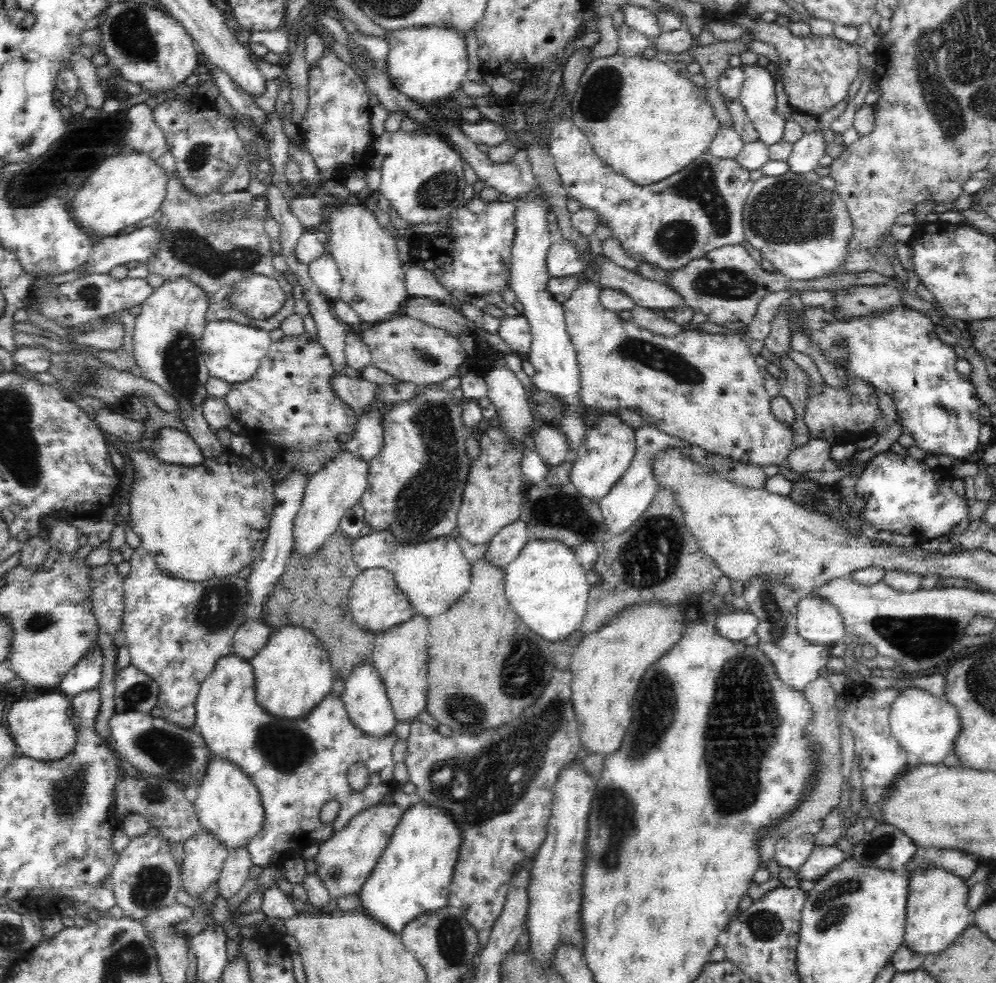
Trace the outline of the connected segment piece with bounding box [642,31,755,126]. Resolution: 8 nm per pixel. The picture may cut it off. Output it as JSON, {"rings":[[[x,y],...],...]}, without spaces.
{"rings":[[[744,31],[742,36],[734,41],[713,41],[712,43],[704,44],[704,46],[700,46],[698,48],[691,47],[690,49],[682,52],[682,54],[659,51],[655,48],[655,44],[652,43],[650,45],[650,48],[644,50],[642,56],[645,59],[658,59],[661,62],[668,64],[670,63],[672,65],[676,62],[692,63],[696,61],[696,63],[698,63],[698,65],[701,67],[702,75],[704,75],[704,78],[706,79],[706,89],[704,89],[704,92],[706,90],[706,97],[708,99],[708,102],[710,102],[712,109],[714,110],[715,118],[718,119],[721,125],[728,126],[732,121],[732,118],[729,109],[727,108],[727,104],[726,102],[724,102],[724,99],[722,99],[719,90],[719,75],[723,72],[724,68],[729,66],[730,57],[732,55],[740,55],[746,52],[746,45],[748,45],[753,40],[755,40],[755,38],[753,38],[753,36],[750,36],[747,31]]]}

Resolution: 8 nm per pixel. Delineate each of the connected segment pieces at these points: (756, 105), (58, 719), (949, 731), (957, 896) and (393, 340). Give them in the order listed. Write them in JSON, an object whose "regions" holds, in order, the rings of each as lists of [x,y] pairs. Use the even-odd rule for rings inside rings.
{"regions":[[[[758,65],[742,66],[742,71],[745,80],[739,101],[759,140],[772,146],[782,140],[786,122],[777,112],[775,80],[766,68]]],[[[57,689],[43,692],[44,696],[21,698],[13,703],[5,719],[8,720],[7,730],[17,744],[18,753],[36,761],[53,761],[72,752],[76,731],[73,717],[68,716],[70,698]]],[[[912,686],[906,688],[892,704],[889,725],[892,735],[906,750],[913,763],[938,764],[954,751],[955,740],[959,738],[961,720],[954,705],[944,696],[935,696],[928,691]]],[[[916,868],[909,873],[909,877],[911,886],[907,900],[904,945],[921,958],[938,955],[952,946],[959,934],[973,923],[972,911],[967,905],[969,888],[965,885],[965,879],[941,868]]],[[[402,312],[394,319],[362,332],[361,339],[371,350],[372,365],[398,380],[415,385],[439,383],[458,374],[458,366],[468,358],[457,338]]]]}

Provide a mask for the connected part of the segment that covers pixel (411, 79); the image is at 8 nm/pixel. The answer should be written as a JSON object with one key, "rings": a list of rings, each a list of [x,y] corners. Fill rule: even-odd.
{"rings":[[[410,27],[390,31],[388,71],[393,86],[407,98],[420,104],[444,100],[460,89],[468,72],[468,52],[464,38],[451,28]]]}

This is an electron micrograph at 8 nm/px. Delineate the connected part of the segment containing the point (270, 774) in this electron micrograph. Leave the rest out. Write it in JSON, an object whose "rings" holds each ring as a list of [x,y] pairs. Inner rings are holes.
{"rings":[[[232,654],[222,658],[216,667],[212,670],[212,673],[204,680],[201,684],[201,689],[199,690],[198,696],[195,702],[195,725],[198,726],[200,734],[204,737],[208,748],[212,756],[217,756],[218,758],[224,760],[225,762],[235,764],[242,772],[248,775],[248,778],[256,785],[258,792],[260,793],[260,798],[262,799],[262,805],[265,811],[265,817],[263,820],[263,829],[256,834],[255,838],[246,846],[249,850],[251,856],[251,862],[254,866],[259,866],[263,870],[270,869],[271,867],[281,865],[290,857],[299,855],[304,848],[312,845],[318,844],[320,841],[328,840],[328,837],[333,835],[335,830],[340,830],[344,828],[348,821],[356,816],[361,811],[367,810],[368,808],[377,806],[381,803],[382,799],[386,794],[391,793],[396,787],[393,772],[394,764],[393,761],[393,746],[394,743],[399,739],[396,733],[393,731],[387,738],[374,740],[372,738],[366,738],[364,734],[361,734],[357,728],[350,722],[347,710],[345,709],[343,700],[341,696],[334,697],[330,695],[330,692],[324,696],[324,700],[318,704],[311,712],[310,715],[306,715],[302,718],[301,723],[296,722],[294,719],[281,719],[277,716],[269,715],[258,703],[255,697],[255,677],[252,666],[249,661],[240,659],[238,656]],[[354,763],[362,763],[369,772],[368,780],[365,782],[365,787],[363,789],[354,789],[351,784],[348,783],[348,771],[349,768]],[[329,800],[336,800],[340,803],[340,811],[337,815],[335,826],[330,826],[324,822],[320,821],[320,814],[322,807]]]}

